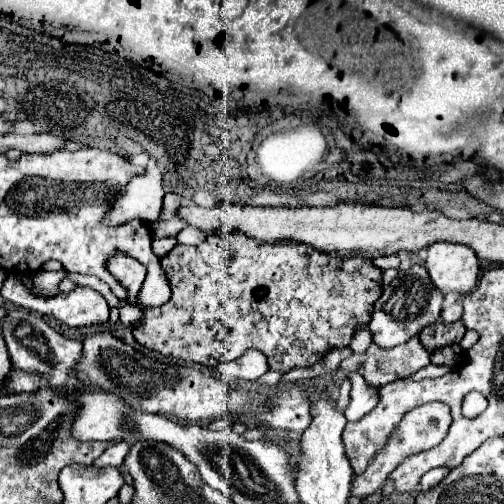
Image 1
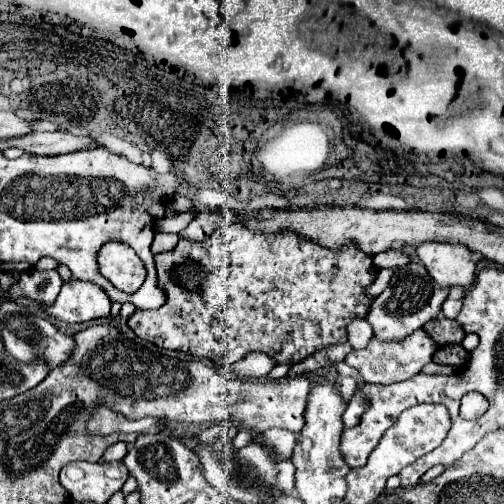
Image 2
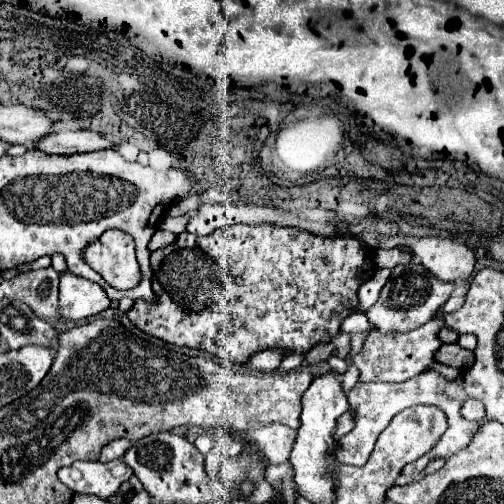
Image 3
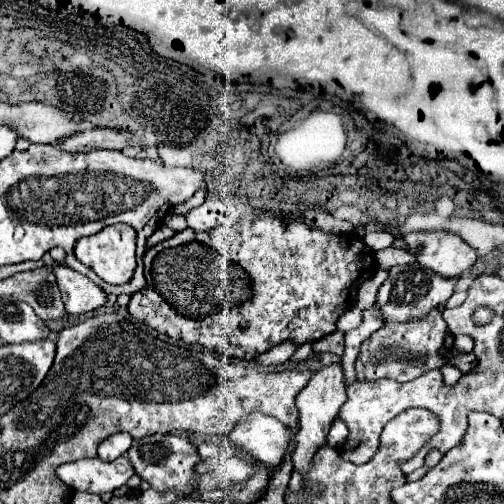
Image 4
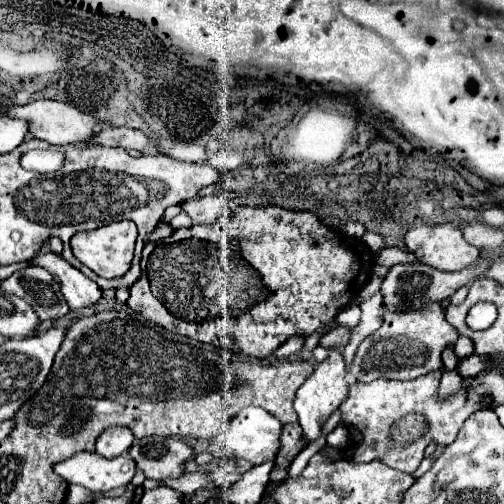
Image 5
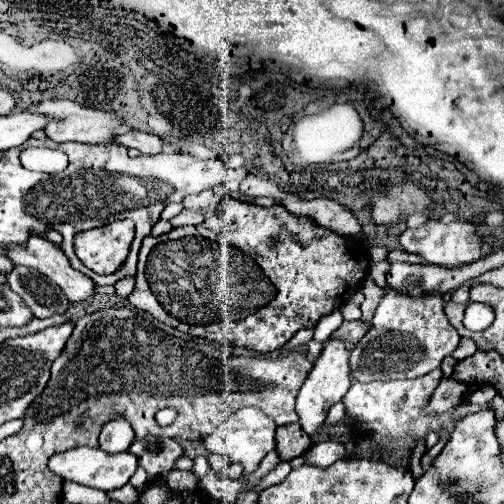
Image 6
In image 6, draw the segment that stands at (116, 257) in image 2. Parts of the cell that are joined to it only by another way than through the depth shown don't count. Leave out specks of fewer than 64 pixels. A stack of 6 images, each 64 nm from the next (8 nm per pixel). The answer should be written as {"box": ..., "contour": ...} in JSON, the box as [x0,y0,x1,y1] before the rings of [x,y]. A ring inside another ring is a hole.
{"box":[74,220,132,274],"contour":[[[116,220],[108,226],[80,232],[74,240],[76,256],[96,274],[110,274],[126,260],[132,236],[132,220]]]}

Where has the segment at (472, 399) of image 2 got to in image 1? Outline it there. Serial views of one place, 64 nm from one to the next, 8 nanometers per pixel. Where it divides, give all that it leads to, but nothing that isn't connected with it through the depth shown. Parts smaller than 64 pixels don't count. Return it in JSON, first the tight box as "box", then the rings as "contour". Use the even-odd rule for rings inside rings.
{"box":[462,392,488,418],"contour":[[[470,392],[462,402],[462,414],[466,418],[472,418],[472,416],[476,416],[476,410],[484,410],[486,406],[488,406],[488,402],[486,402],[486,398],[482,394]]]}

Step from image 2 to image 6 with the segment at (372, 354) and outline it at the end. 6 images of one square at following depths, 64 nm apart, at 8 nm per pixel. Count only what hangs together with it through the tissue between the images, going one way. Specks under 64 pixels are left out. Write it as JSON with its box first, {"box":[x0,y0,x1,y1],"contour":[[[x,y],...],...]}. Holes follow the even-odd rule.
{"box":[352,290,460,382],"contour":[[[388,290],[374,312],[372,328],[352,348],[352,376],[358,382],[420,378],[438,368],[446,356],[452,356],[458,344],[460,336],[442,312],[442,296],[424,294],[414,298]]]}

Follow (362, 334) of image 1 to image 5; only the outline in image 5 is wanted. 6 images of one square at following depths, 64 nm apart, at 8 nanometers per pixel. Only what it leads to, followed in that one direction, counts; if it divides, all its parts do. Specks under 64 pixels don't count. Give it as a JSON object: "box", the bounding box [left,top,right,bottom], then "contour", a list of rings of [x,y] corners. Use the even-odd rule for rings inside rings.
{"box":[336,304,360,326],"contour":[[[350,304],[350,306],[342,308],[340,314],[336,316],[336,320],[338,320],[340,326],[356,326],[358,320],[360,320],[360,308],[358,308],[358,304]]]}

